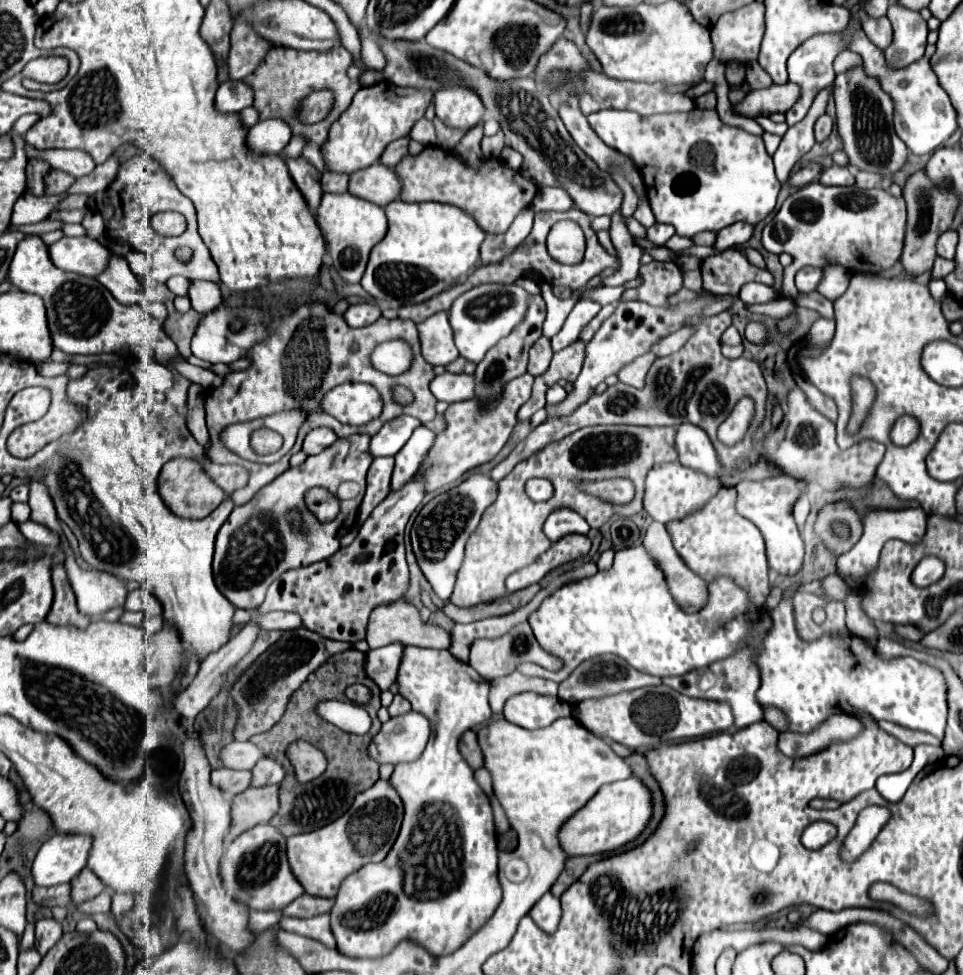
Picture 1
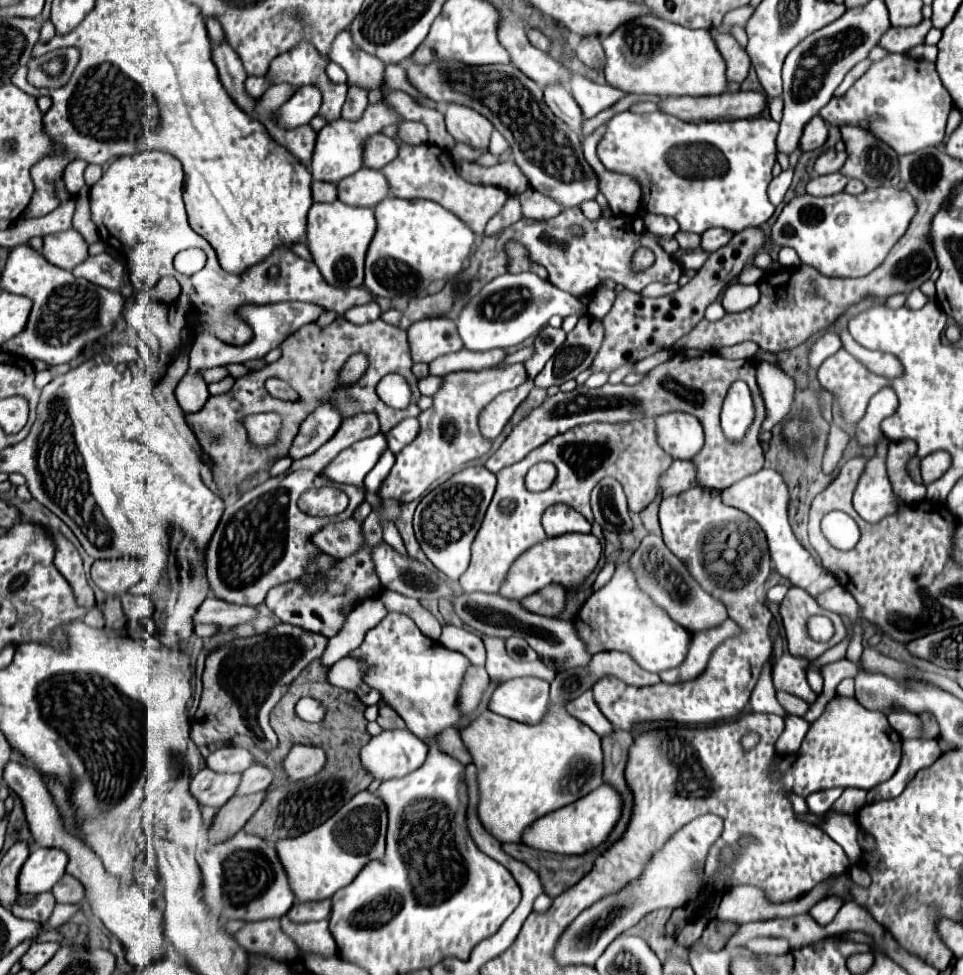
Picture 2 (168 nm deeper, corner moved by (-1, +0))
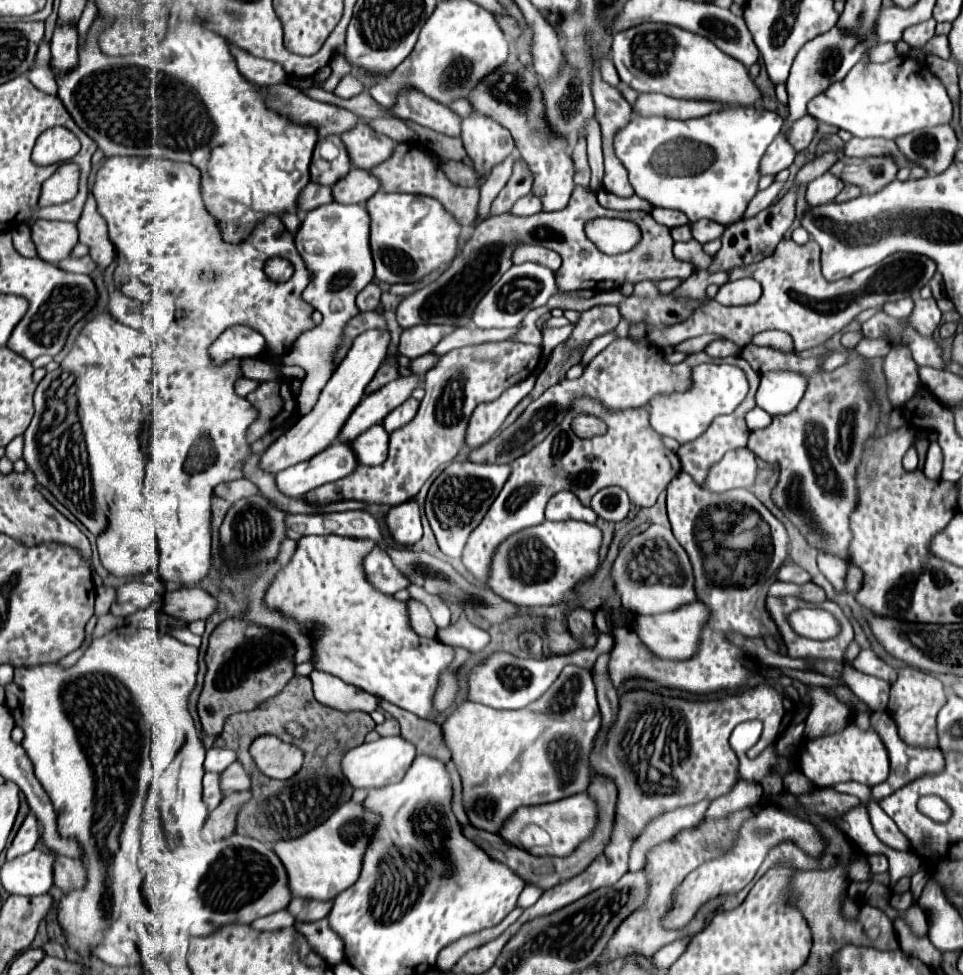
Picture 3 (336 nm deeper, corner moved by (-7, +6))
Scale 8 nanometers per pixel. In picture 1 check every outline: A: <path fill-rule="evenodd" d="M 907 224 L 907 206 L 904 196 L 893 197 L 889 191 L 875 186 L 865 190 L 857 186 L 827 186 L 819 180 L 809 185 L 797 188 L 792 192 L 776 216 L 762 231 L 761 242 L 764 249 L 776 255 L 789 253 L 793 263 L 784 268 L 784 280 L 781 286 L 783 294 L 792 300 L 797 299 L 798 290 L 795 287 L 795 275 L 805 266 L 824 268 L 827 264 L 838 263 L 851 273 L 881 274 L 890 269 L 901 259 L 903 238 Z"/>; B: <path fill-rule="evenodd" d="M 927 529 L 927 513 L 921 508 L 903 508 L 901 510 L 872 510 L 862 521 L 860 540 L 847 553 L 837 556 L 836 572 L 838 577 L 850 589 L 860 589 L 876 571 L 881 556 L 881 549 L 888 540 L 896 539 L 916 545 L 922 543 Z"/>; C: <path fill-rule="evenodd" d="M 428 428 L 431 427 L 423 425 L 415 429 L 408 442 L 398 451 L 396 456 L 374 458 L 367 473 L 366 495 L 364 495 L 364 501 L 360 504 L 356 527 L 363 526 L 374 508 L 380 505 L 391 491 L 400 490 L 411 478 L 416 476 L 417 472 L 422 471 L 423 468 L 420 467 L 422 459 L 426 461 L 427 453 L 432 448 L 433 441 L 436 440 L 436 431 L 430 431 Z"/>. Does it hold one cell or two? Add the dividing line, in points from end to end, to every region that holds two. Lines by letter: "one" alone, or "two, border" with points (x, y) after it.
A: one
B: one
C: two, border (395, 456), (394, 466), (390, 475), (391, 490)

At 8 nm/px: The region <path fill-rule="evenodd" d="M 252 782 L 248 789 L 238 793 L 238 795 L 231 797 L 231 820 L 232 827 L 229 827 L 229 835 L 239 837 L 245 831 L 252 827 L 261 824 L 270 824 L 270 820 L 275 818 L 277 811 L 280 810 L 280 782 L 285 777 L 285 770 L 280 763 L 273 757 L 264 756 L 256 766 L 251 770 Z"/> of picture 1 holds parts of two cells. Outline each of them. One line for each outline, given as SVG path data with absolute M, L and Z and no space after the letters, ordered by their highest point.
M264 756L251 770L251 786L279 784L285 777L285 770L273 757Z
M280 784L250 786L231 797L231 820L229 835L239 837L245 831L261 824L270 824L280 810Z

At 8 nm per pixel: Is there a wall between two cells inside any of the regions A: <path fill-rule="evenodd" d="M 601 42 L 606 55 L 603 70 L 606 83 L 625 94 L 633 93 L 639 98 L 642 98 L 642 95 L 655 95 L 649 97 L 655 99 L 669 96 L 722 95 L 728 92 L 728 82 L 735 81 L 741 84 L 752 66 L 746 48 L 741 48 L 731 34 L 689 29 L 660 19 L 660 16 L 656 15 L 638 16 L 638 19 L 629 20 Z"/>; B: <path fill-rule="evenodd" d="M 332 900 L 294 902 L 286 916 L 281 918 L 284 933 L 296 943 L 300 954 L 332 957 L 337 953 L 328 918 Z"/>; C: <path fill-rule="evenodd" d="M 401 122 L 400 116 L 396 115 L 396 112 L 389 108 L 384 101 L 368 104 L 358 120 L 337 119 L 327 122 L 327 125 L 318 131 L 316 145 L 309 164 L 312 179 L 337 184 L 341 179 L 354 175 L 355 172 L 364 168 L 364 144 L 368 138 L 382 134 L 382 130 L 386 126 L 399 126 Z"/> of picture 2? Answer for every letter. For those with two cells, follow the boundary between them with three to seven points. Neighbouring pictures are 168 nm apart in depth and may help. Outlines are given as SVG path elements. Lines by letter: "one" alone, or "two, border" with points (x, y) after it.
A: two, border (712, 32), (711, 36), (714, 45), (725, 62), (725, 73), (728, 81)
B: two, border (286, 917), (295, 922), (327, 920)
C: one

